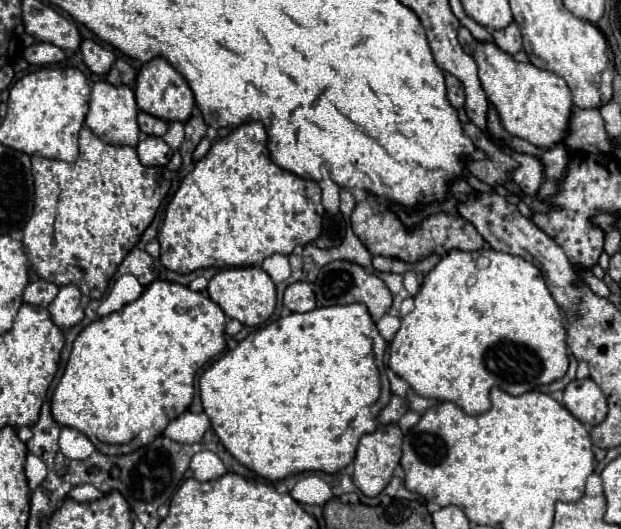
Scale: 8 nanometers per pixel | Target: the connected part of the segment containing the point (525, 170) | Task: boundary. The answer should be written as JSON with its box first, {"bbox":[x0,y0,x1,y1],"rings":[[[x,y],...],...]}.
{"bbox":[511,153,539,195],"rings":[[[511,153],[515,161],[519,161],[519,169],[511,175],[513,181],[523,189],[527,195],[535,195],[535,189],[539,189],[539,161],[535,157],[523,157],[523,153]]]}

